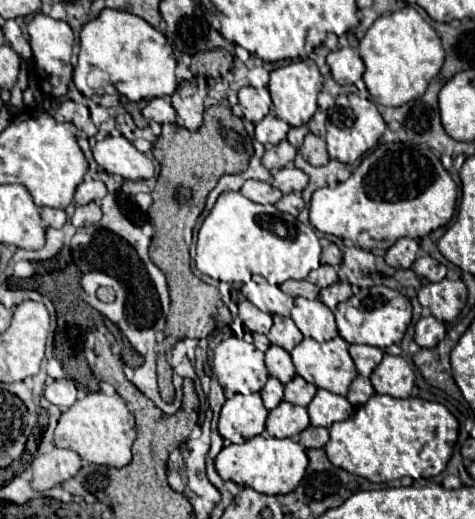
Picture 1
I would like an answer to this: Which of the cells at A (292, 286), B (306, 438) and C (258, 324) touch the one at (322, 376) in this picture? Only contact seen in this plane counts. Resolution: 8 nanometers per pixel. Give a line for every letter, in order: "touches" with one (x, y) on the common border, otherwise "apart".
A: apart
B: apart
C: apart

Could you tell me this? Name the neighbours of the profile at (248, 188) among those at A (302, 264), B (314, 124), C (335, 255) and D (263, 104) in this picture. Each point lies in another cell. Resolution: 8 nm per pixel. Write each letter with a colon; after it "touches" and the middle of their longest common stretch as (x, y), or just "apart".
A: touches (254, 201)
B: apart
C: apart
D: apart

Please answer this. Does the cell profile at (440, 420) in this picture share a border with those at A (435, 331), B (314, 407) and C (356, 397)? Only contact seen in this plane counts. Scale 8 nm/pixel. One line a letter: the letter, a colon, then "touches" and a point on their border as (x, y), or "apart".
A: apart
B: touches (343, 419)
C: touches (367, 401)

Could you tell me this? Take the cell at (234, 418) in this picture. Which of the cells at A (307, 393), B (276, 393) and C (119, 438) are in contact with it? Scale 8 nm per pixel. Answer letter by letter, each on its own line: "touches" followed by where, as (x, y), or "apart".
A: apart
B: touches (262, 402)
C: apart

